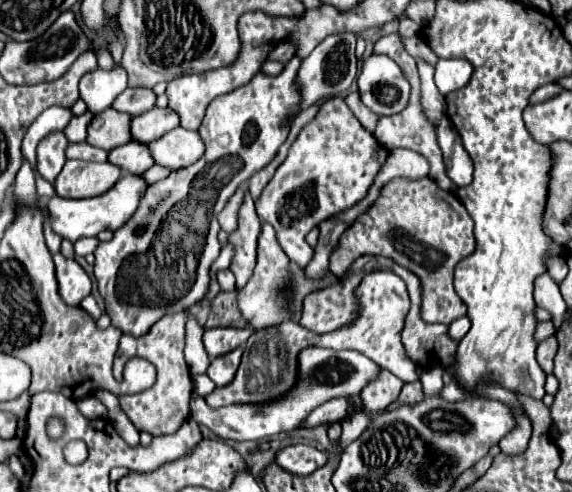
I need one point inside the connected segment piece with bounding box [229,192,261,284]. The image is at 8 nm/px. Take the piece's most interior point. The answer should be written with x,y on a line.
244,240

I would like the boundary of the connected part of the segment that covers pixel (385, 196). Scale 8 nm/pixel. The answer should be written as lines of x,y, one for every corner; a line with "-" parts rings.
393,178
383,186
375,204
355,218
355,222
341,234
337,248
331,252
329,270
343,278
349,264
363,256
387,256
397,264
413,270
423,282
423,320
451,324
467,314
465,302
453,288
453,270
459,260
475,250
471,216
463,210
459,198
443,192
431,178

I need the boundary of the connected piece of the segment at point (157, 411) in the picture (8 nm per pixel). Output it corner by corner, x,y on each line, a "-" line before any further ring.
185,312
165,314
141,338
135,338
131,334
123,334
121,342
119,342
119,350
115,354
113,376
115,376
117,382
123,380
123,376
121,376
123,366
133,356
145,358
145,360
153,362
153,366
157,368
157,382
149,390
139,392
139,394
121,394
121,396
117,396
119,408
127,414
127,418
133,422
133,426
137,430
147,430
153,436
171,434
189,418
189,396
191,396
193,388
191,388
191,376
189,376
187,362
183,360
185,320
187,320

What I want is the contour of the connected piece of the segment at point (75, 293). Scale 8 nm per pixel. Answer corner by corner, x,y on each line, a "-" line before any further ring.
55,254
53,260
55,260
59,296
63,298
65,304
79,306
79,302
91,292
91,280
87,272
75,260
67,260
61,254

